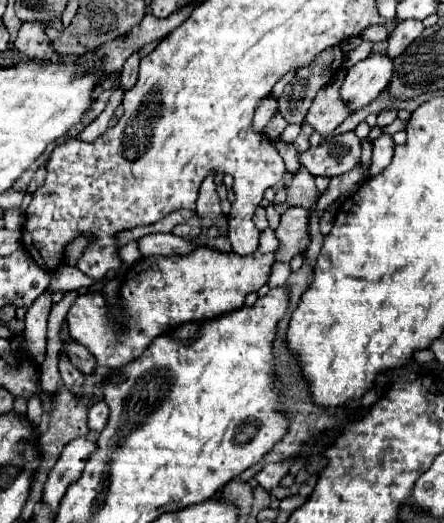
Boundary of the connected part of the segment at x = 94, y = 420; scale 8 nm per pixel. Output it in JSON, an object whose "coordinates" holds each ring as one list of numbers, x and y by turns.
{"coordinates":[[97,402,89,408,89,428,95,432,101,432,107,426,109,420,109,408,105,402]]}

